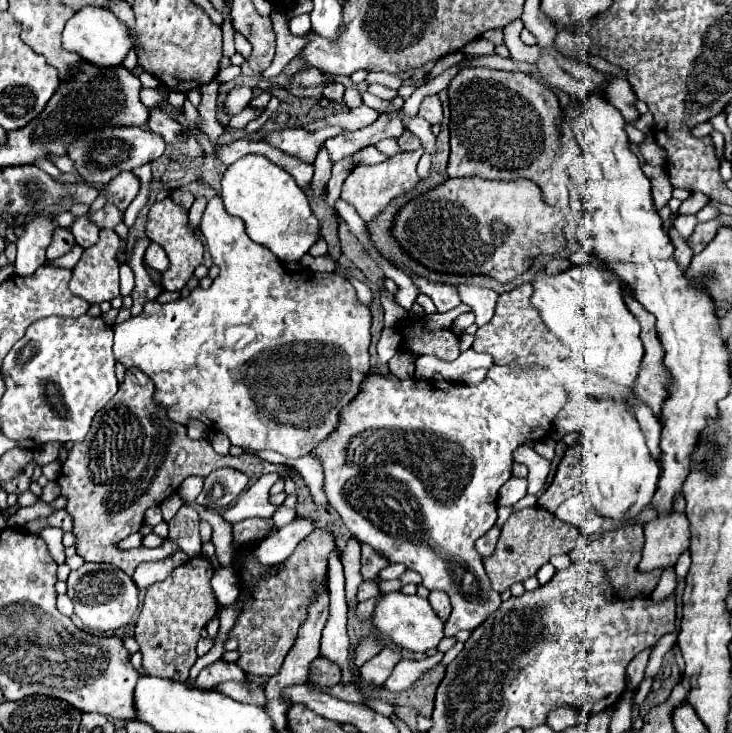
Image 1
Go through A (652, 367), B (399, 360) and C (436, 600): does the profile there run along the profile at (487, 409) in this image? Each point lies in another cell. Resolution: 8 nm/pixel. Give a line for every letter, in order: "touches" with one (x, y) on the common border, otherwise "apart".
A: apart
B: touches (401, 378)
C: touches (449, 599)

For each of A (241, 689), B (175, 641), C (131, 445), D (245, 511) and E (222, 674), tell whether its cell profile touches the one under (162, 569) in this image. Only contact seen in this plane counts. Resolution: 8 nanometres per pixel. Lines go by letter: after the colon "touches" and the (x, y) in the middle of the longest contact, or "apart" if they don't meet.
A: apart
B: touches (168, 573)
C: touches (154, 561)
D: apart
E: apart

